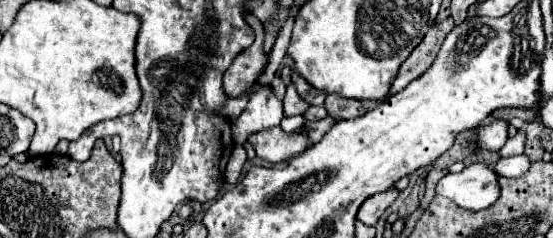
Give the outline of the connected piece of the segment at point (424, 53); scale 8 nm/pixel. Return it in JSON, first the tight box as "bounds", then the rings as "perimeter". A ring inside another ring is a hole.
{"bounds":[391,18,455,94],"perimeter":[[[447,18],[443,22],[435,22],[429,28],[429,32],[421,40],[421,44],[403,62],[395,82],[391,86],[391,94],[397,94],[399,90],[403,90],[411,80],[419,78],[419,74],[423,74],[423,70],[427,70],[427,66],[431,66],[431,62],[435,60],[435,54],[439,52],[439,46],[443,44],[443,38],[449,34],[449,30],[453,26],[455,26],[453,18]]]}

